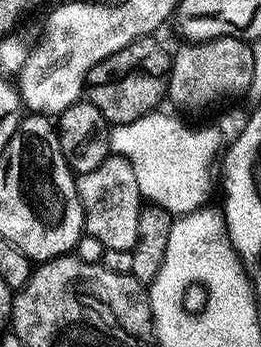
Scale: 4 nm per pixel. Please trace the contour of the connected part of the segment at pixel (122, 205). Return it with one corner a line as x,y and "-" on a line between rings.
110,155
95,167
95,171
87,171
77,177
77,194
85,212
85,233
99,239
104,250
131,251
135,247
135,239
139,231
139,215
143,208
143,198
139,184
136,183
135,171
125,157

